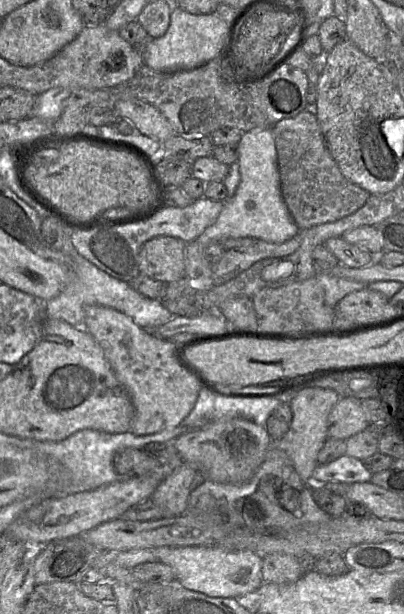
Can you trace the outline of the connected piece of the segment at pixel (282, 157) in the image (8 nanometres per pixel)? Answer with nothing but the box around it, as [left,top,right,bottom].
[272,110,371,230]

